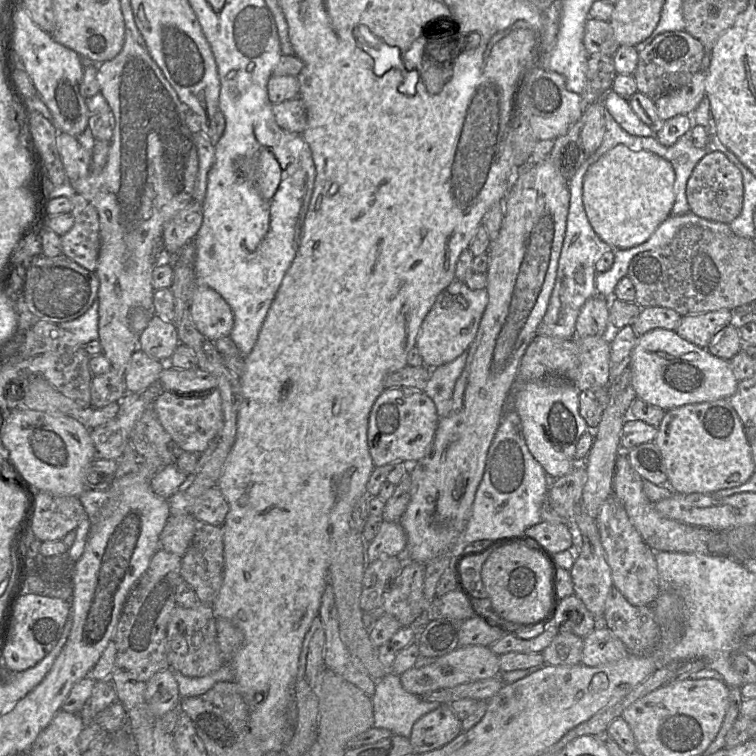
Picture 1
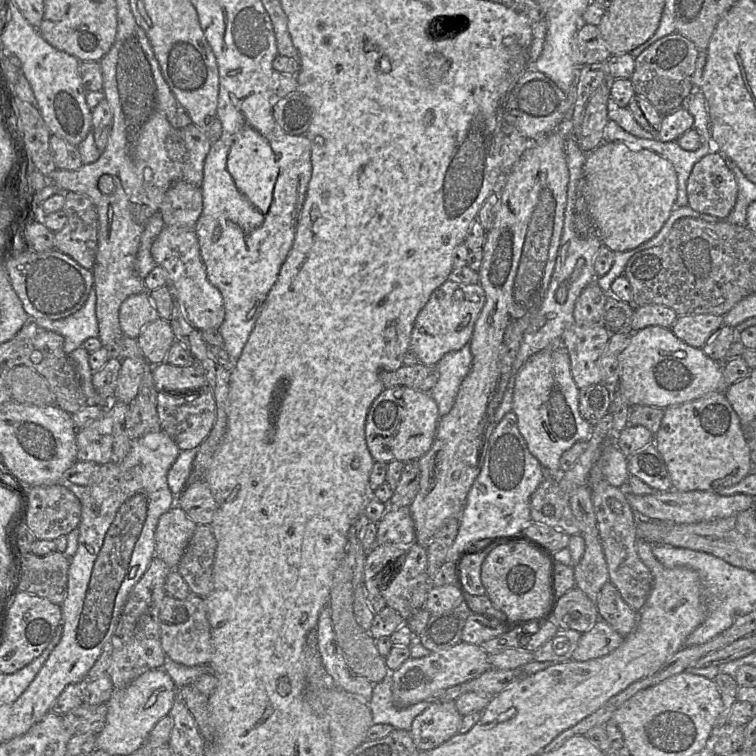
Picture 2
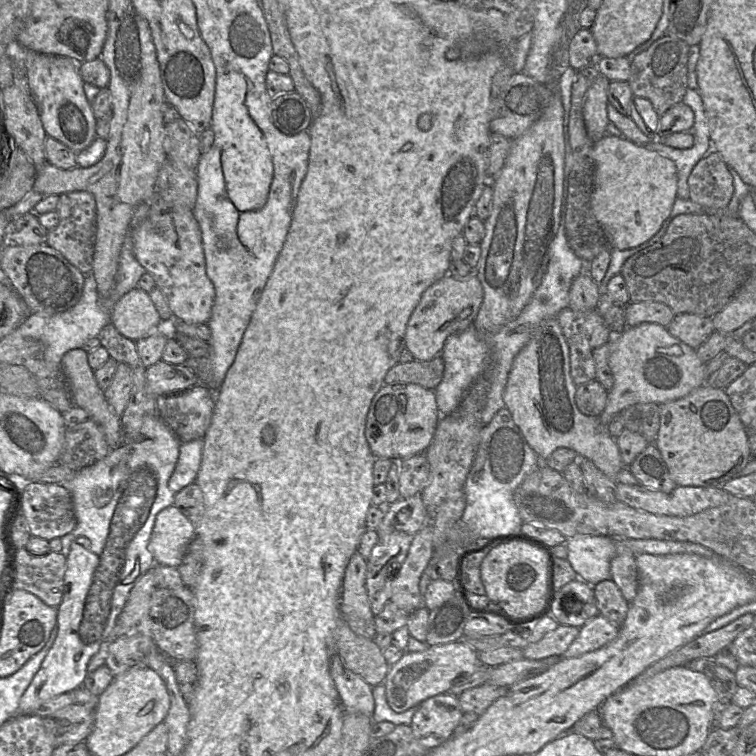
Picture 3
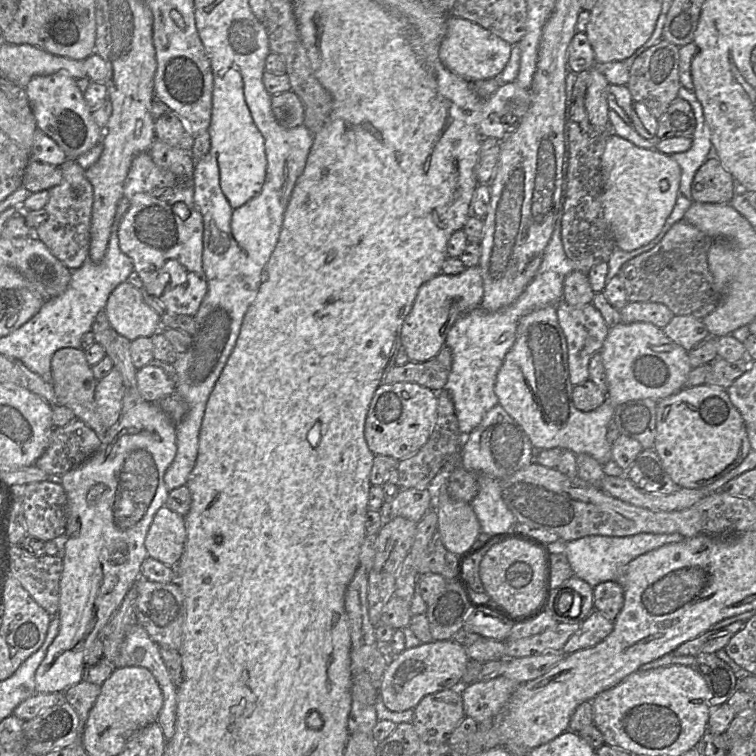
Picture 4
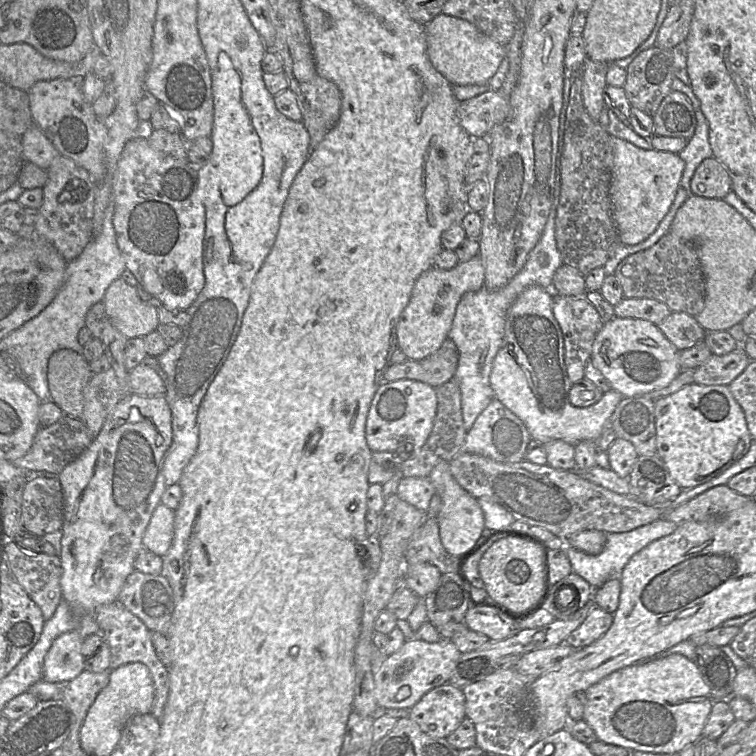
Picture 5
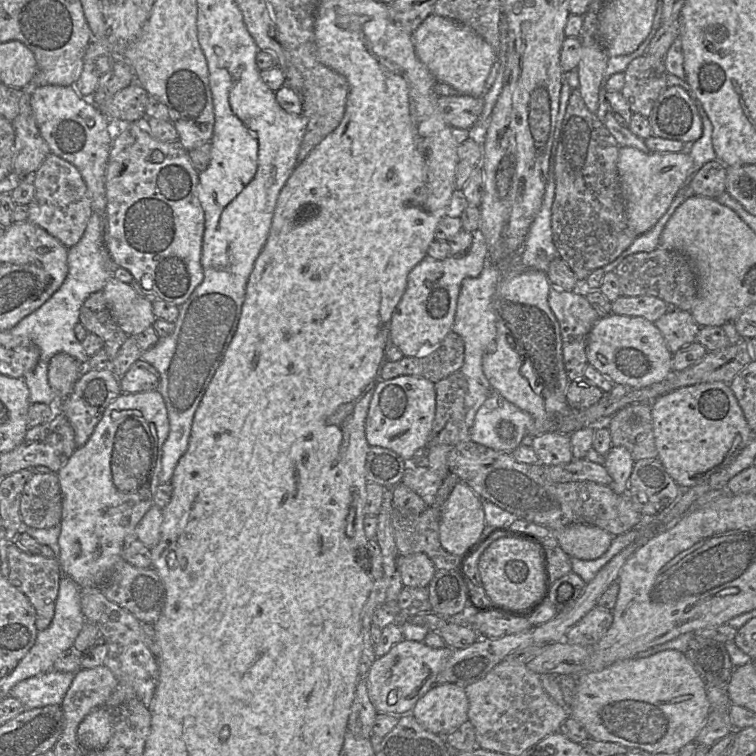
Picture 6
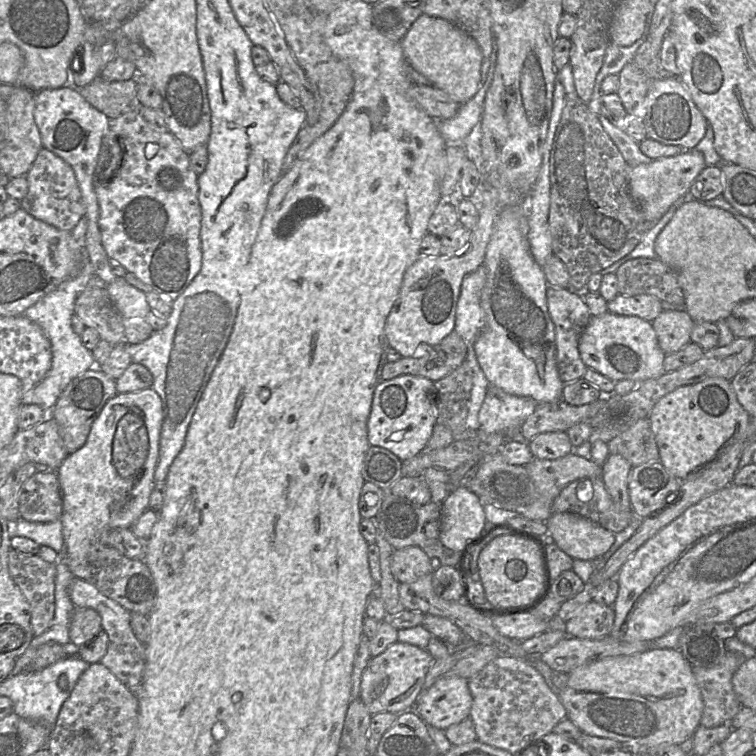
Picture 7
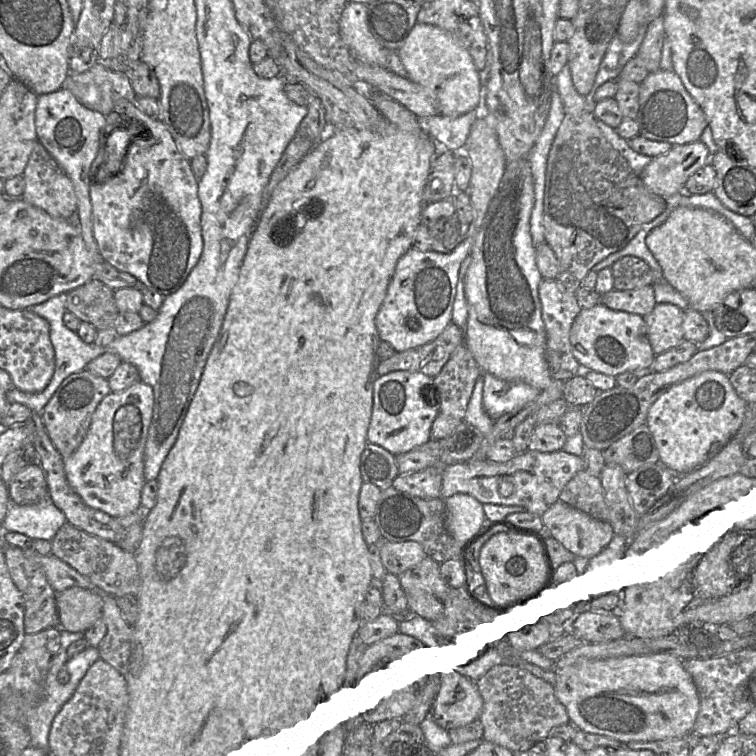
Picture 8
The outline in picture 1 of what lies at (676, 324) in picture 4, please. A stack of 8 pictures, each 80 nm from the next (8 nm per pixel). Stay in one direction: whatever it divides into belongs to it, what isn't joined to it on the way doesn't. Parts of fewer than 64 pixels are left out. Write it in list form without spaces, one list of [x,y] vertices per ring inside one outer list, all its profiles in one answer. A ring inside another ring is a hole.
[[[727,309],[711,311],[681,318],[676,333],[684,340],[707,349],[715,334],[735,322],[735,313]]]

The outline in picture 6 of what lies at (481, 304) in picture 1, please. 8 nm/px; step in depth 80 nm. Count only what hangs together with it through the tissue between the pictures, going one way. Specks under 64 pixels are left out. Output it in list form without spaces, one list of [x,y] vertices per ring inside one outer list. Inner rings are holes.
[[[482,232],[472,233],[472,244],[468,252],[459,257],[449,256],[444,260],[435,260],[426,256],[409,272],[404,294],[393,311],[390,322],[390,339],[406,357],[426,356],[452,330],[461,283],[466,277],[477,277],[488,263],[488,249]]]

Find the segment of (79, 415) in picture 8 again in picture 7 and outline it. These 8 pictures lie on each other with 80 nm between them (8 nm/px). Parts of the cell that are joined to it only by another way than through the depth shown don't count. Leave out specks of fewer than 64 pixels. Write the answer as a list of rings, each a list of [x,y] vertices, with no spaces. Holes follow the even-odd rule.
[[[98,367],[90,368],[70,381],[50,412],[58,424],[59,433],[68,454],[85,444],[93,421],[98,417],[106,402],[116,394],[115,380]]]

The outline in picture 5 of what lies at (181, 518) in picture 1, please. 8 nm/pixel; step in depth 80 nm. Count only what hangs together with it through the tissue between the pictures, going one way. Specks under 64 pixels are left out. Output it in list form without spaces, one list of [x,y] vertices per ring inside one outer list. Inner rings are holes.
[[[161,503],[157,505],[142,537],[144,548],[160,557],[166,554],[173,540],[174,517],[172,509]]]

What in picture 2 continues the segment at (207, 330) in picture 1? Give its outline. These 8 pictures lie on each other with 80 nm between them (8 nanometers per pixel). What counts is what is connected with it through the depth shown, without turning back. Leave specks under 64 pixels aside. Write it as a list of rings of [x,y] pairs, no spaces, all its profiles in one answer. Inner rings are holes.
[[[164,226],[151,246],[151,255],[157,266],[161,266],[167,274],[167,285],[183,311],[185,318],[198,331],[218,330],[225,316],[224,303],[219,290],[207,279],[205,266],[201,259],[198,239],[194,229],[175,226]]]

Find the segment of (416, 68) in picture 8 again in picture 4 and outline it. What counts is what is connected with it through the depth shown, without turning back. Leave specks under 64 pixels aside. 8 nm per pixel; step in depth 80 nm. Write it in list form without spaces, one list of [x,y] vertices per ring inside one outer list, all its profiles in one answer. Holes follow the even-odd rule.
[[[448,15],[446,33],[439,48],[439,58],[452,73],[468,82],[476,82],[498,76],[509,60],[511,49],[512,45],[482,26],[467,19]]]

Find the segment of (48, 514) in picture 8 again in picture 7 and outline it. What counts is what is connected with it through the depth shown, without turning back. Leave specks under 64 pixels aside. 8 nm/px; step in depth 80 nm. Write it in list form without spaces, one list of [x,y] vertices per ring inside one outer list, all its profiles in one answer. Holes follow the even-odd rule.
[[[22,518],[7,521],[8,535],[22,536],[35,541],[39,546],[45,545],[54,549],[57,554],[64,554],[64,539],[61,520],[51,523],[29,522]]]

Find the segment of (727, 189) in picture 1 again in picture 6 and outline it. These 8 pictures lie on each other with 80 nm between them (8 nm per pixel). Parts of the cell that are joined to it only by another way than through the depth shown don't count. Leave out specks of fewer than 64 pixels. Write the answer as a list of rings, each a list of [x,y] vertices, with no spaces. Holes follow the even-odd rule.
[[[718,160],[705,163],[692,178],[689,189],[695,195],[717,198],[726,191],[726,167]]]

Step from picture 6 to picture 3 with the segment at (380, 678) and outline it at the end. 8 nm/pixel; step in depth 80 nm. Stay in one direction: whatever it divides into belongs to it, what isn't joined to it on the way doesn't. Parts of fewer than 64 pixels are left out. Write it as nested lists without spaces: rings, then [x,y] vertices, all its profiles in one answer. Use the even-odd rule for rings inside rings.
[[[463,641],[429,646],[422,652],[405,651],[401,659],[389,667],[383,682],[390,708],[402,713],[419,706],[424,700],[449,690],[476,673],[482,666],[478,652]]]

